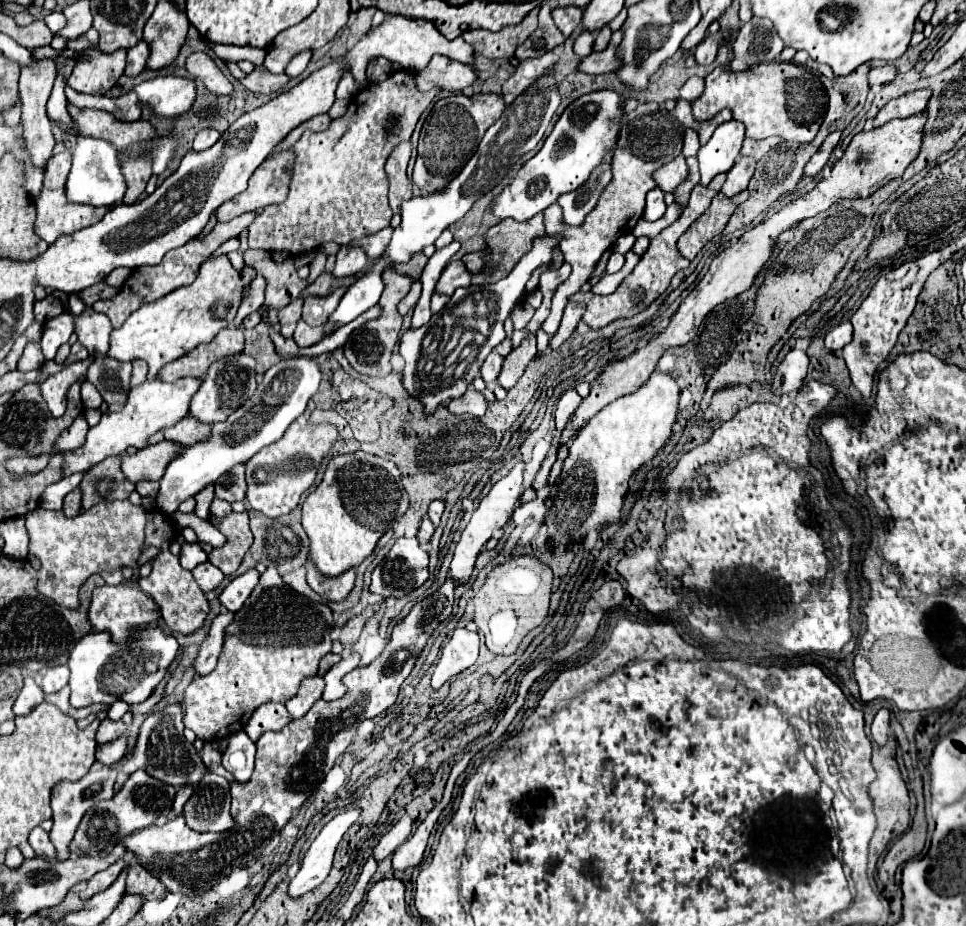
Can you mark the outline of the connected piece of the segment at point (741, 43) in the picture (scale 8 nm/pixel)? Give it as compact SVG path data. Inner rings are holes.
M754 16L750 22L742 24L736 42L732 44L732 58L730 68L732 70L748 70L764 62L772 62L780 52L784 44L774 30L772 22L766 18Z

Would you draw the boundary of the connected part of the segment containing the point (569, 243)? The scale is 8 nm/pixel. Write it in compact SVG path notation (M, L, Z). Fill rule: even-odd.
M658 102L638 104L638 108L634 108L632 112L626 114L620 136L618 136L618 144L614 150L614 162L612 162L614 178L606 186L606 190L602 192L598 206L586 216L584 224L578 228L564 224L562 208L558 204L552 204L544 210L546 232L564 236L560 250L564 254L564 260L572 266L570 278L558 286L558 290L552 298L552 312L542 324L542 330L548 336L554 336L558 326L560 326L566 298L582 288L582 284L594 272L594 266L600 260L600 256L608 248L614 246L618 236L632 232L636 222L642 218L646 194L648 194L648 190L652 190L656 186L652 180L652 172L656 168L668 164L672 158L676 158L682 152L682 134L684 134L684 126L672 118L672 114L664 108L664 104L658 104Z

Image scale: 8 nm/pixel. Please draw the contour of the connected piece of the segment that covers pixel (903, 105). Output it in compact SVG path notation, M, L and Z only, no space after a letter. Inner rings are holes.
M922 88L922 90L914 90L908 92L896 100L890 100L876 116L874 126L882 126L894 118L908 118L912 114L918 114L926 108L926 102L930 100L930 90Z

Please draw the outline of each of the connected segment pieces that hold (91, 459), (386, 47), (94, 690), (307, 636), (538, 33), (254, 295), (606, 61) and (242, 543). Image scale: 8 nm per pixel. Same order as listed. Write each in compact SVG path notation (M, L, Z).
M150 378L144 384L130 390L128 402L120 412L104 412L102 420L88 430L86 444L78 450L64 454L62 476L70 476L74 472L86 472L92 466L96 466L98 462L102 462L104 458L122 454L128 446L136 446L138 450L146 448L148 446L146 442L150 436L154 436L156 432L160 432L168 426L174 426L178 420L182 420L188 414L190 398L200 388L200 382L202 380L198 380L198 378L182 378L178 382L168 384L158 378Z
M394 16L390 22L384 22L378 28L370 28L370 32L346 54L346 60L348 60L348 66L350 66L356 82L366 84L366 66L368 66L370 58L384 56L384 58L400 64L404 70L418 72L428 66L428 62L432 60L434 54L448 56L450 60L458 60L458 62L474 68L474 48L470 44L466 44L462 38L446 40L436 30L434 22L422 20L422 18L406 18L406 16Z
M146 626L146 630L138 630L138 642L126 642L126 646L110 642L110 634L106 632L86 634L86 638L82 638L78 646L74 646L68 660L72 690L70 704L74 708L82 708L90 704L110 706L116 700L124 700L128 704L148 700L154 694L154 688L158 686L156 682L152 682L152 668L166 670L176 650L176 638L152 626Z
M272 566L266 568L266 572L260 576L260 582L256 584L256 590L248 596L244 606L234 612L234 620L226 628L218 666L206 676L196 676L194 682L186 688L182 702L186 728L190 728L200 740L220 740L234 732L240 732L258 706L266 702L284 704L286 700L290 700L298 692L300 682L308 676L314 676L318 672L322 656L330 652L330 630L334 626L332 622L334 616L328 604L300 596L298 592L290 590L290 586L286 586L278 570L274 570Z
M544 2L540 6L540 14L538 14L538 28L534 30L534 34L516 48L516 58L518 60L526 60L526 58L538 58L544 52L556 48L558 44L564 42L562 32L556 28L554 20L552 20L552 6L548 2Z
M256 276L256 280L250 284L248 298L244 298L244 302L242 302L240 308L238 308L238 314L236 314L236 320L234 320L232 326L234 326L234 328L242 328L244 318L246 318L250 312L258 310L258 308L262 306L262 302L264 302L264 278L262 278L262 276Z
M618 30L612 34L612 40L604 52L592 52L590 56L582 58L582 62L578 64L576 70L586 72L586 74L606 74L606 72L612 72L614 68L618 68L620 60L614 54L616 54L620 40L622 40L622 32Z
M232 512L226 518L214 518L210 516L210 522L226 536L226 544L222 548L214 548L208 554L208 560L224 572L224 576L230 576L238 570L244 554L252 546L252 532L248 528L248 512L236 514Z

